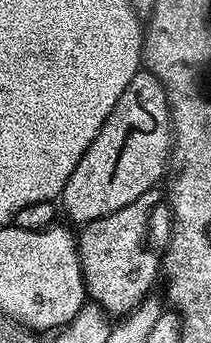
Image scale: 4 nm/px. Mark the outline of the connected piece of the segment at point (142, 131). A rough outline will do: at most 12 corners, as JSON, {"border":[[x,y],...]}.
{"border":[[140,71],[64,183],[95,221],[165,178],[166,89]]}

